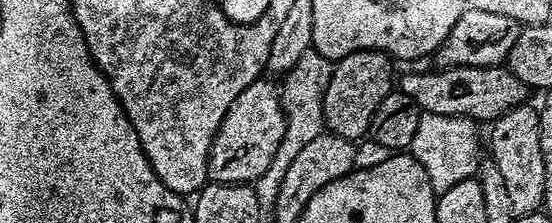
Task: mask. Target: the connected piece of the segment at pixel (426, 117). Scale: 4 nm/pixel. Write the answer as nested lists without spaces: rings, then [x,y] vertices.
[[[421,112],[418,119],[418,131],[414,131],[414,139],[410,146],[413,157],[422,163],[426,175],[430,175],[430,183],[437,194],[445,193],[454,183],[462,183],[469,180],[477,172],[480,153],[480,137],[476,134],[477,122],[470,117],[451,117],[450,115],[434,115]]]

